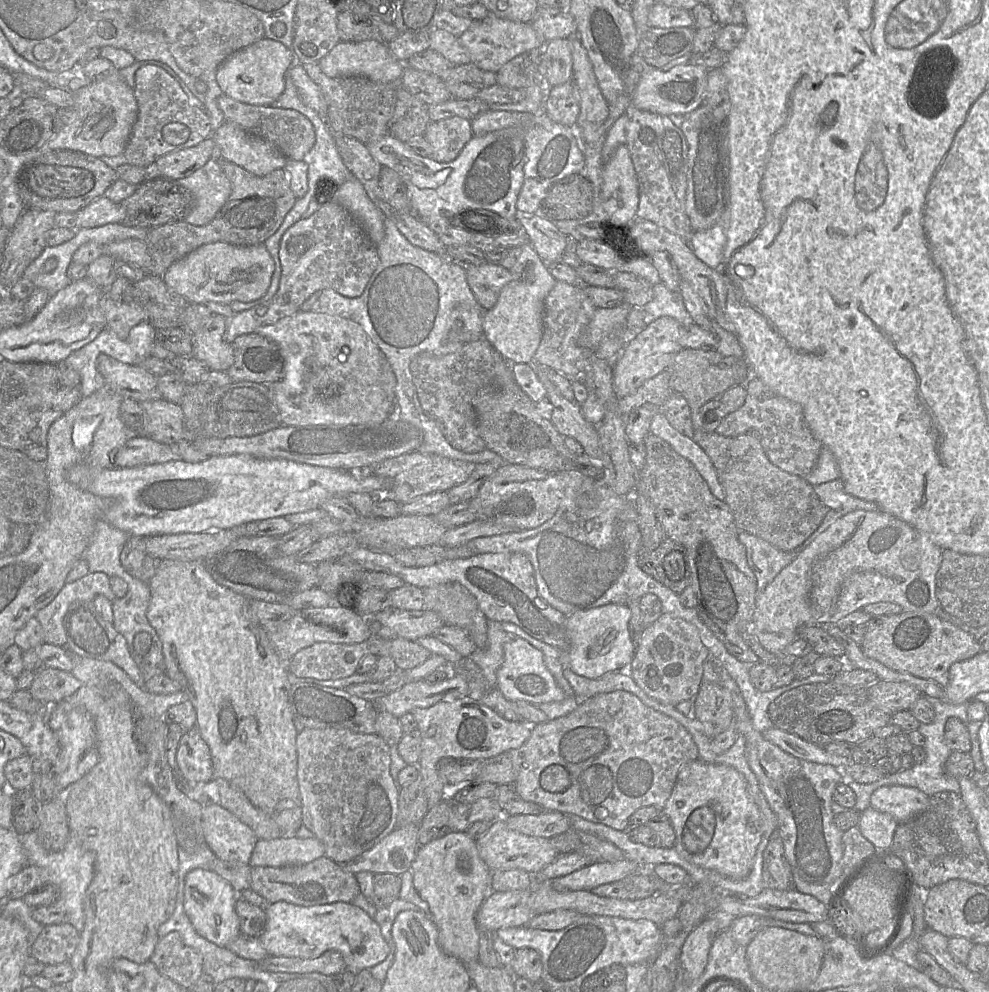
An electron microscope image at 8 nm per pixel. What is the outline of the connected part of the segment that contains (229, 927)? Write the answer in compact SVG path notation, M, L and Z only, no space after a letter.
M210 869L189 871L184 884L184 910L196 932L219 947L241 934L239 917L235 911L237 893L231 884Z

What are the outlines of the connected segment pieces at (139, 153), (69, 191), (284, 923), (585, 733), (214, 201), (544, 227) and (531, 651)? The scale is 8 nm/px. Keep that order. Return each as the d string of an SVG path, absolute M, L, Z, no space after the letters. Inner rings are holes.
M150 64L137 70L134 96L138 116L124 150L128 164L146 168L160 156L196 146L212 135L207 113L190 102L178 81L162 67Z
M57 149L25 163L18 174L18 185L25 209L77 213L103 196L116 179L116 170L108 166L102 158L76 150Z
M278 901L268 903L265 911L267 923L259 939L268 956L313 959L328 950L335 950L342 955L346 970L357 974L381 963L389 953L377 922L351 902L300 906Z
M627 691L597 694L580 701L566 716L532 725L530 738L520 748L508 753L516 771L513 786L523 800L536 803L547 811L577 815L619 831L629 830L630 816L642 807L654 806L662 811L681 767L699 758L691 734L680 723L645 705ZM552 765L562 766L568 772L570 786L564 792L552 793L541 787L541 773Z
M218 156L212 157L193 174L177 182L190 190L194 196L194 206L184 219L194 226L209 223L231 193L231 183L221 169L221 160Z
M539 213L521 215L518 219L527 234L527 240L532 244L544 264L561 262L566 248L566 235L555 227L547 218Z
M520 638L508 642L504 647L504 661L497 671L496 689L508 701L522 700L536 706L565 698L564 692L545 665L543 654Z

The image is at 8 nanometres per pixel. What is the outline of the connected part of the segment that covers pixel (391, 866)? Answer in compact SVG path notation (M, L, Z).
M408 824L397 826L388 836L370 850L344 863L338 863L344 870L356 874L361 871L372 873L392 873L400 875L410 869L418 849L418 831L420 825Z

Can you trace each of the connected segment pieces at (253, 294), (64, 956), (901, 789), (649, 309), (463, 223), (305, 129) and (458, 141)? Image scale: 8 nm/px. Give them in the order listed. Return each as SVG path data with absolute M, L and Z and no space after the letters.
M225 242L204 244L168 267L162 278L166 285L189 303L205 304L214 301L230 304L234 301L251 302L265 295L275 269L275 263L264 244L237 246Z
M69 922L44 925L31 954L45 965L69 961L80 942L80 932Z
M890 785L876 789L870 798L870 806L891 815L896 822L907 822L924 812L930 797L915 787Z
M663 282L653 287L653 299L643 307L649 321L668 316L679 323L692 323L683 297L671 292Z
M465 209L448 218L449 225L471 235L497 238L503 234L516 234L511 223L495 212L486 209Z
M225 94L217 99L224 120L232 122L253 136L262 138L275 146L288 160L302 161L313 148L316 140L311 121L293 109L257 106L235 100Z
M451 117L430 122L423 136L431 147L428 158L440 163L452 162L473 137L471 121Z

